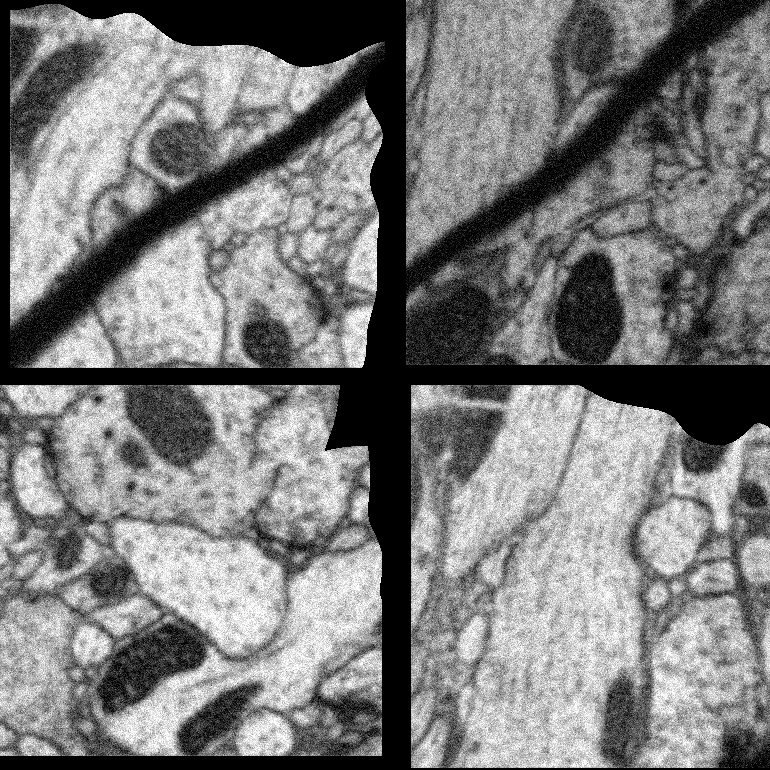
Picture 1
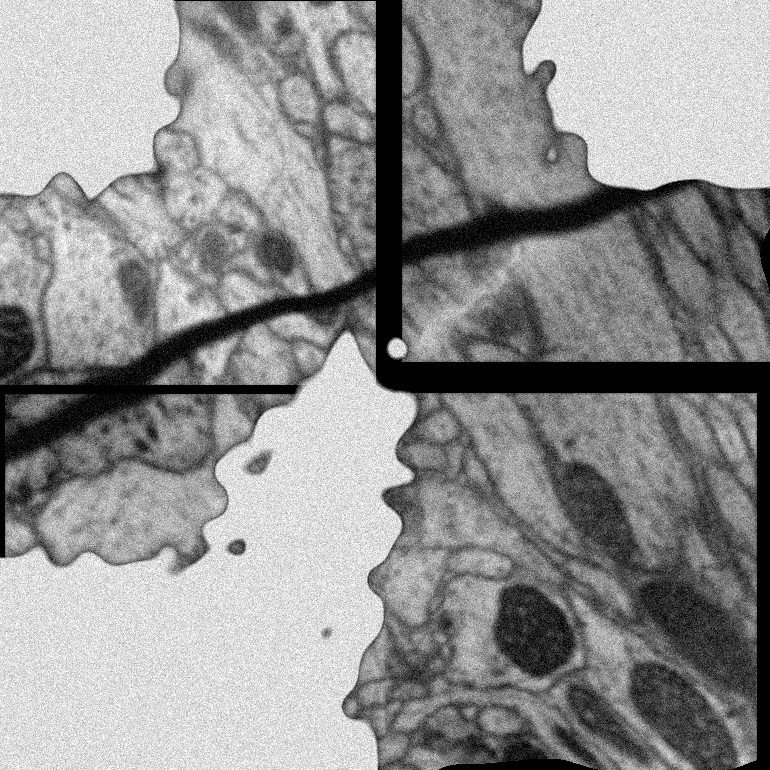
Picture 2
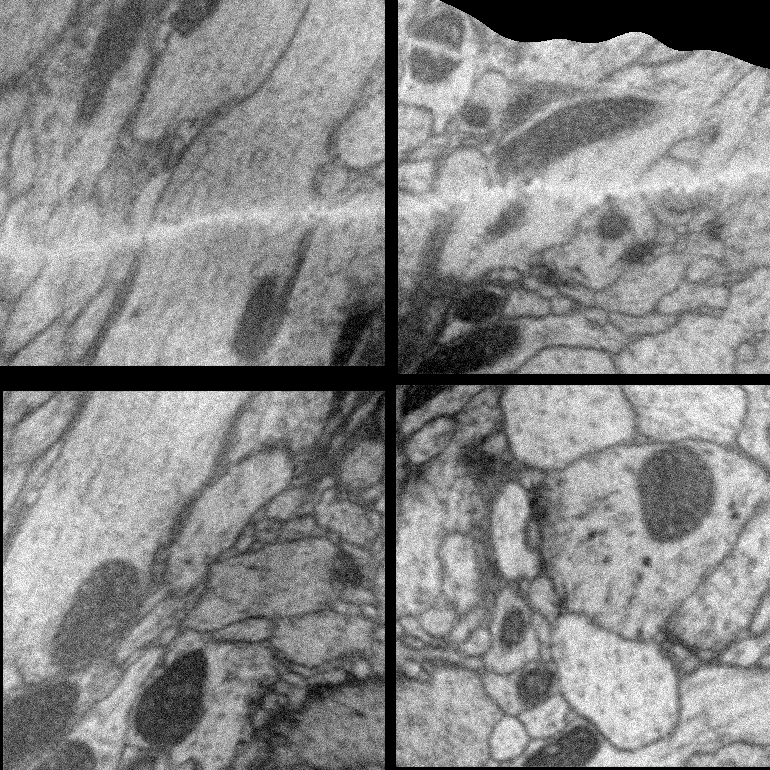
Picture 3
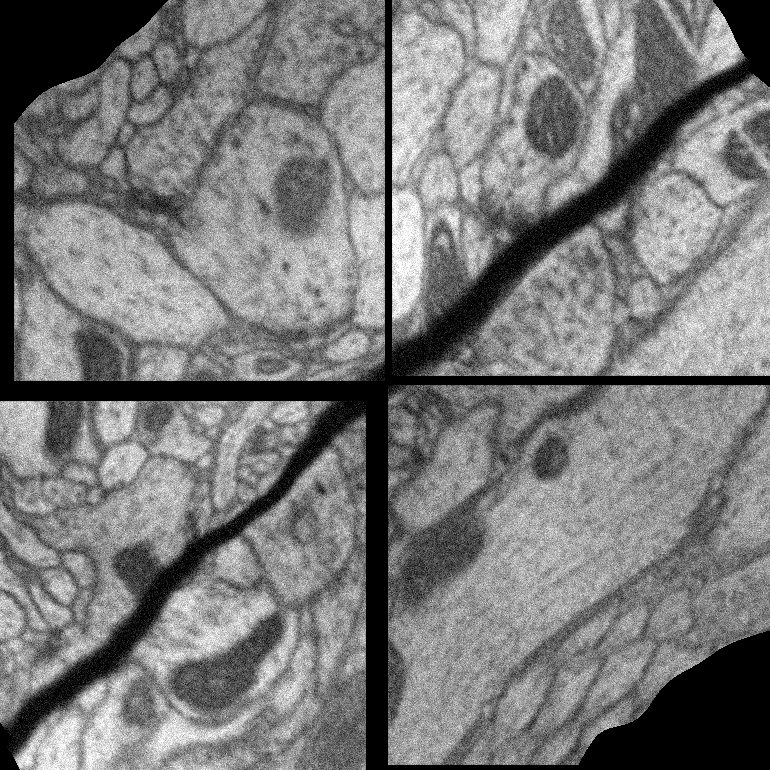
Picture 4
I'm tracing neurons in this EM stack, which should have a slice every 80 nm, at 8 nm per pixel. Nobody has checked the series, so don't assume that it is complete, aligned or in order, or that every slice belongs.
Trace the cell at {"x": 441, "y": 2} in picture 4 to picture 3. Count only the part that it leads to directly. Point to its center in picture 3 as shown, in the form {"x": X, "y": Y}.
{"x": 689, "y": 296}

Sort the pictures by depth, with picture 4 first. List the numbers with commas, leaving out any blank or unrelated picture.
4, 3, 1, 2

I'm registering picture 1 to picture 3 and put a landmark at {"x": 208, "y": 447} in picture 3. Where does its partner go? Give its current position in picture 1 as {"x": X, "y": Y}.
{"x": 552, "y": 67}

